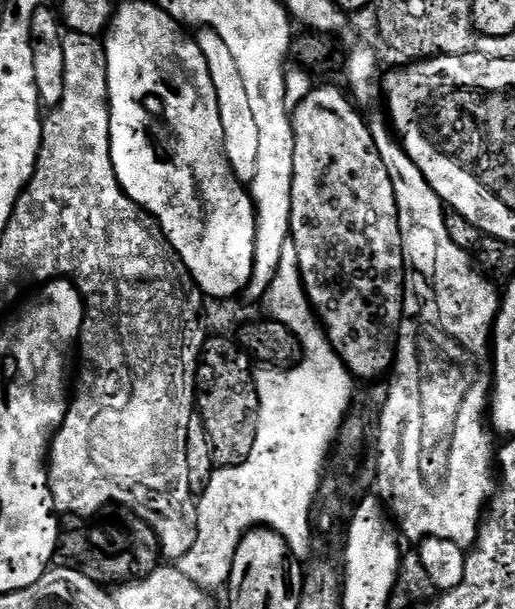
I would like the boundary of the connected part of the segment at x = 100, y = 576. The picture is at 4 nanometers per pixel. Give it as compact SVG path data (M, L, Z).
M62 515L57 538L58 565L74 568L102 586L120 586L130 580L149 576L162 563L161 544L157 536L140 518L121 520L118 524L96 524L96 519Z

